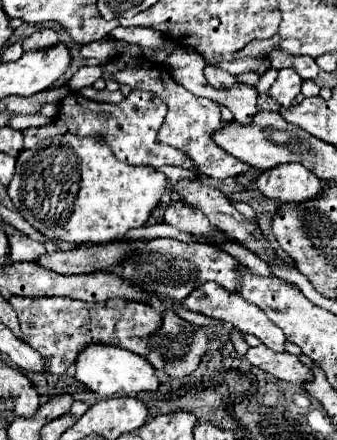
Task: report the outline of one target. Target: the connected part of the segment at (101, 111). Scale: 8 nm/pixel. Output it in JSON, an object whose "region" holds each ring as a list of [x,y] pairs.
{"region":[[[131,91],[129,97],[125,97],[121,103],[117,105],[109,105],[109,103],[97,103],[91,99],[85,99],[77,93],[65,97],[59,103],[59,117],[55,119],[55,123],[45,125],[45,127],[31,127],[25,129],[25,149],[35,147],[39,141],[53,137],[53,135],[79,135],[79,137],[101,137],[111,151],[117,155],[117,159],[121,159],[123,163],[129,165],[151,165],[151,167],[161,167],[161,165],[177,165],[183,169],[189,169],[193,173],[199,173],[197,167],[191,163],[191,159],[183,157],[181,151],[169,147],[169,145],[161,145],[157,143],[157,133],[159,127],[163,123],[163,115],[167,113],[167,105],[151,91]]]}

